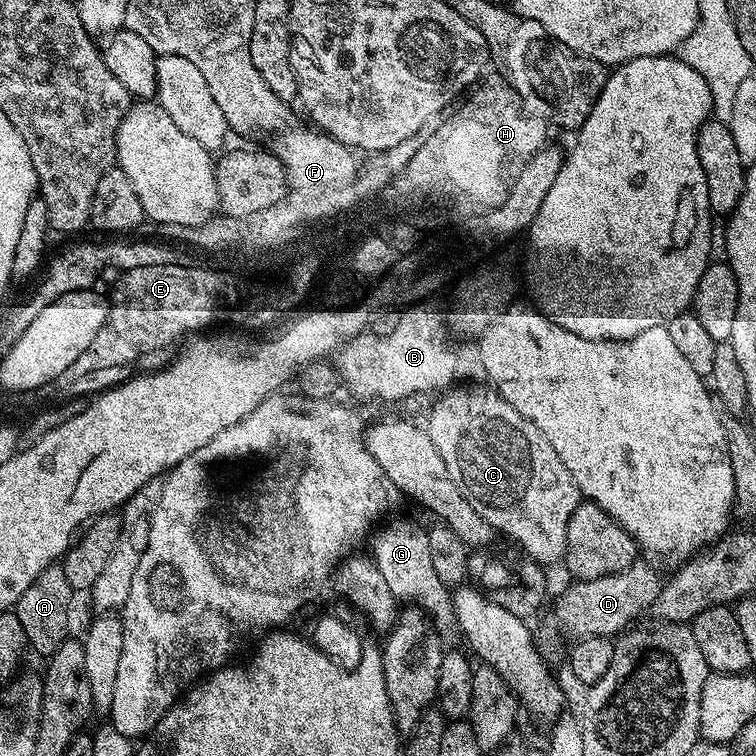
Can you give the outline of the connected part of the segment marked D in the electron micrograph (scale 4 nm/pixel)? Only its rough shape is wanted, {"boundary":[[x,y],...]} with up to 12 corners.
{"boundary":[[643,562],[576,580],[556,600],[572,642],[615,637],[651,609],[662,576]]}

